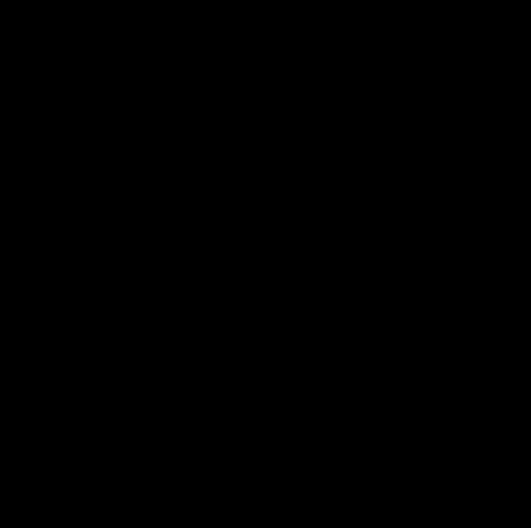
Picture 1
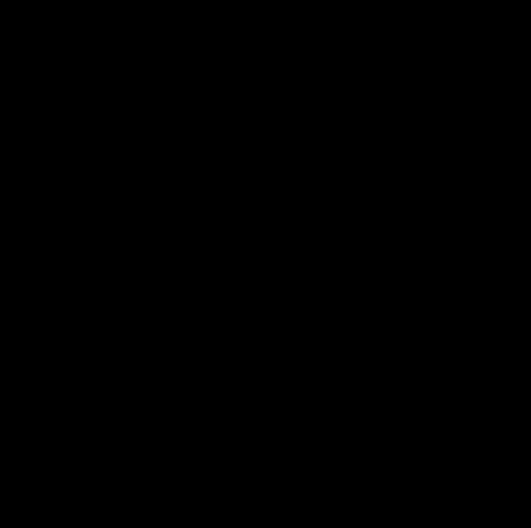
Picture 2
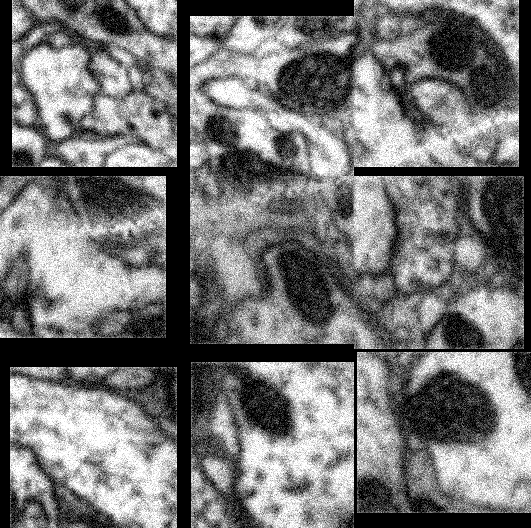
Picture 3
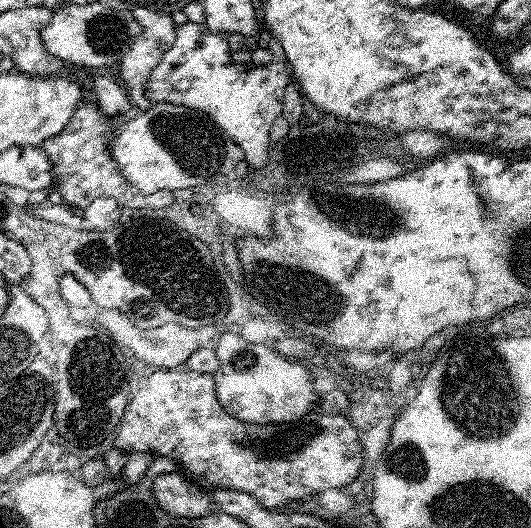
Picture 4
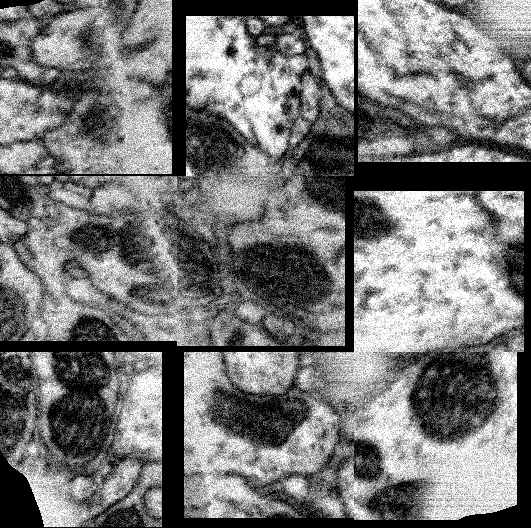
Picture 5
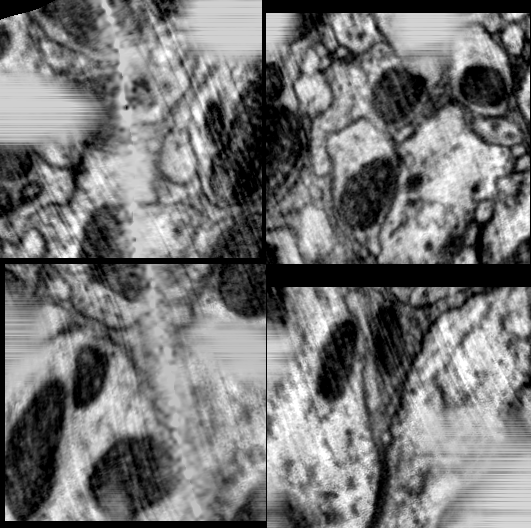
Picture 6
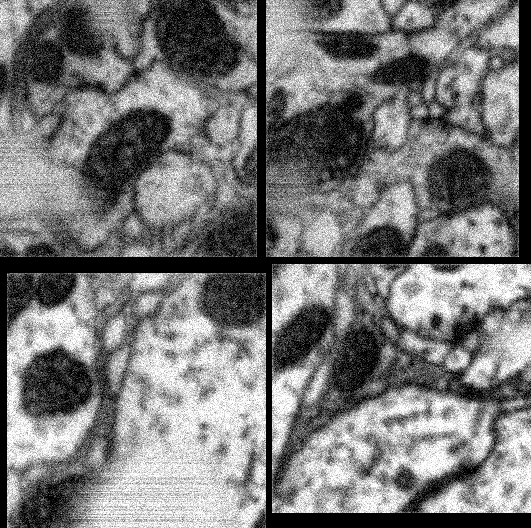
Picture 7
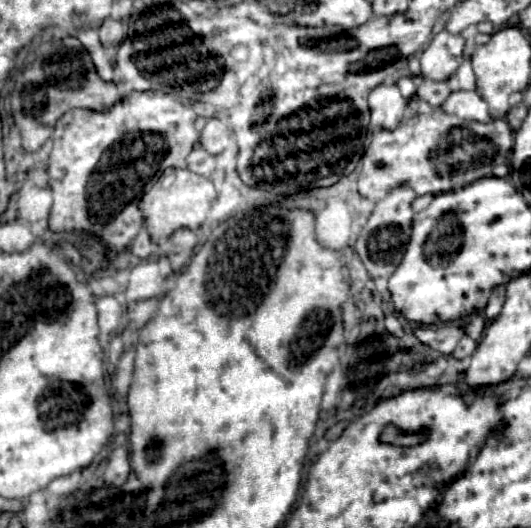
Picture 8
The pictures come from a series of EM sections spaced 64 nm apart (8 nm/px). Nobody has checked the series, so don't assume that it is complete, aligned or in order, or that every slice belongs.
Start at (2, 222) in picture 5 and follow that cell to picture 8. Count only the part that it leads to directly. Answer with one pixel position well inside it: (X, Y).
(390, 0)

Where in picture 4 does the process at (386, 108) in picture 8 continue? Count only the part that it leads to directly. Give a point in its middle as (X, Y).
(102, 213)

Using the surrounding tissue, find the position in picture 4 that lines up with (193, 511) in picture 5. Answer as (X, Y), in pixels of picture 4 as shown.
(184, 517)

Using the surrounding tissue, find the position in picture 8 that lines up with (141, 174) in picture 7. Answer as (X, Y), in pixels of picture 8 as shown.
(140, 198)

